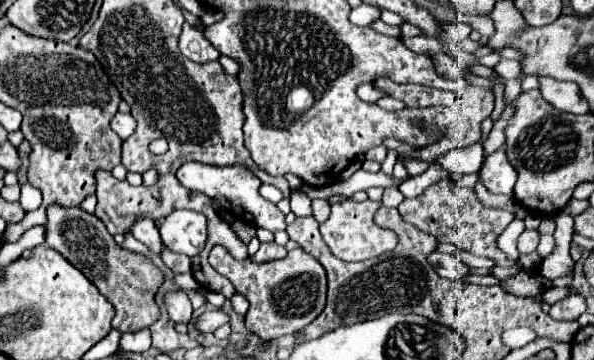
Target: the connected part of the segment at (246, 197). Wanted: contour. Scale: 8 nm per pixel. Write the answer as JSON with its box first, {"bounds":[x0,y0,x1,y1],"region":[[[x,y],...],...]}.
{"bounds":[176,161,286,231],"region":[[[188,161],[182,163],[176,171],[176,179],[192,191],[200,191],[212,199],[218,199],[222,209],[232,213],[234,217],[242,219],[242,221],[250,221],[256,227],[264,227],[268,231],[284,231],[286,229],[286,221],[284,221],[284,213],[270,203],[268,199],[264,199],[260,195],[260,185],[262,181],[252,175],[244,165],[204,165],[204,163],[196,163],[196,161]]]}

